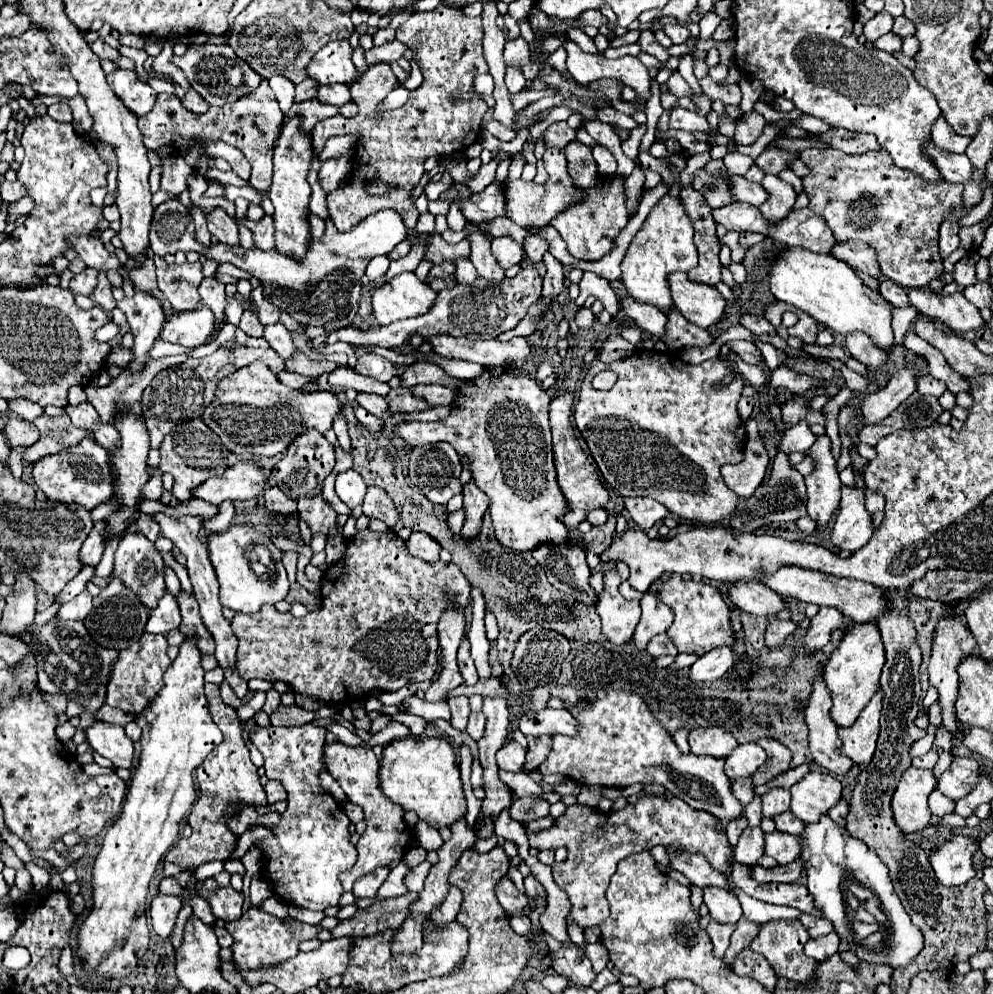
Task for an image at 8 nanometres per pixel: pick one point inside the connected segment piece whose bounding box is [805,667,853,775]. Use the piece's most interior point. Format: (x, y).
(826, 752)

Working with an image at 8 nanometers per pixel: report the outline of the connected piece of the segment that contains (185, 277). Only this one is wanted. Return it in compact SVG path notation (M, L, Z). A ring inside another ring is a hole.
M153 257L157 267L159 291L167 297L175 313L191 311L201 305L201 297L197 287L203 279L201 263L183 263L183 265L167 265L163 257Z

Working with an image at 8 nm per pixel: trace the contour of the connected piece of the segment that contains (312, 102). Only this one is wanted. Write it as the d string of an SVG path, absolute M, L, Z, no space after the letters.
M309 99L309 101L293 103L293 107L283 115L285 115L285 121L301 117L301 133L311 133L313 127L317 125L317 121L333 117L337 113L339 113L337 107L329 107L329 105L317 103L317 99Z

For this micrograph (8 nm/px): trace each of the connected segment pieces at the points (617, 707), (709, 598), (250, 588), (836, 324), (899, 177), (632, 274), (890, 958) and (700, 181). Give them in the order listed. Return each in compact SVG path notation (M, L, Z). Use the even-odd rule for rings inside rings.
M551 685L551 697L557 697L565 703L565 709L577 719L577 735L553 735L553 745L547 759L537 767L541 775L559 773L567 779L575 779L581 785L601 785L601 787L627 787L631 783L657 783L667 789L669 795L683 799L689 807L707 811L717 817L721 823L729 823L743 813L743 807L737 803L735 795L729 791L729 777L725 777L721 757L709 755L695 755L695 753L681 753L675 745L673 737L661 727L661 723L653 717L645 701L629 691L615 691L615 689L579 689L573 685ZM587 701L587 709L579 709L581 703Z
M673 573L669 583L655 583L653 589L659 591L661 601L667 603L675 613L675 621L667 629L667 635L675 643L679 653L703 655L705 651L711 651L721 643L733 643L735 633L731 631L729 607L715 587L697 581L685 581L681 575Z
M235 523L229 525L229 529L223 533L211 533L207 537L207 551L221 587L219 589L221 605L231 607L237 613L255 613L259 611L261 605L265 603L275 605L289 593L291 583L281 563L283 551L279 551L271 543L271 539L253 525Z
M787 247L777 253L767 265L769 273L769 289L775 299L789 303L807 315L811 315L817 323L825 323L831 331L841 335L849 335L849 331L865 331L881 349L889 349L893 345L893 329L891 329L891 311L893 305L881 299L881 293L867 289L861 279L853 273L853 269L835 259L831 253L811 253L801 247Z
M805 149L801 161L811 169L811 175L803 179L805 193L809 195L809 209L821 215L837 241L855 239L867 243L877 253L877 261L883 263L883 275L901 287L925 287L929 281L943 273L939 255L939 225L949 209L961 207L961 185L951 181L925 181L909 169L901 169L885 155L885 151L869 151L865 155L845 155L833 149Z
M665 195L651 209L641 229L633 237L627 255L621 261L623 283L627 293L637 301L645 301L655 305L659 311L667 313L673 307L673 299L669 299L669 283L667 277L673 271L689 271L697 265L697 251L693 247L693 225L679 197Z
M821 815L821 819L819 819L817 823L809 823L809 825L805 825L805 827L803 827L803 833L799 835L799 839L803 841L803 847L801 847L801 859L803 859L803 867L805 867L805 873L807 873L807 889L809 889L809 891L811 891L811 895L815 897L815 903L817 903L817 907L819 907L819 909L823 911L823 917L825 917L825 919L829 919L829 921L833 923L833 927L835 927L835 931L837 931L837 935L841 935L841 937L845 937L845 939L847 939L847 943L851 945L851 951L853 951L853 953L855 953L855 955L857 955L857 957L859 957L861 961L869 961L869 963L883 963L883 965L891 965L891 967L895 969L895 967L905 967L905 963L909 963L909 961L911 961L911 959L913 959L915 955L919 955L919 951L921 951L921 943L923 943L923 939L921 939L921 931L917 931L917 927L915 927L915 925L911 923L911 919L909 919L909 915L907 915L907 913L903 911L903 905L901 905L901 901L897 899L897 895L895 895L895 891L893 891L893 883L891 883L891 879L889 879L889 871L885 871L885 865L881 863L881 859L877 859L877 855L875 855L873 851L869 851L869 847L865 847L865 843L863 843L863 841L859 841L859 839L855 839L853 835L849 835L849 831L847 831L845 827L841 827L841 825L837 825L837 823L833 821L833 819L829 819L829 815ZM829 835L839 835L839 837L841 837L841 843L839 843L839 845L835 845L835 843L829 843ZM857 885L859 885L859 887L863 887L863 889L867 889L867 893L871 893L871 897L869 897L867 901L863 901L863 903L861 903L861 905L859 905L859 907L855 909L855 901L853 901L853 899L857 899L857 897L855 897L855 887L857 887Z
M699 171L693 187L707 199L711 207L723 207L731 203L729 195L729 183L721 175L707 175L707 171Z

